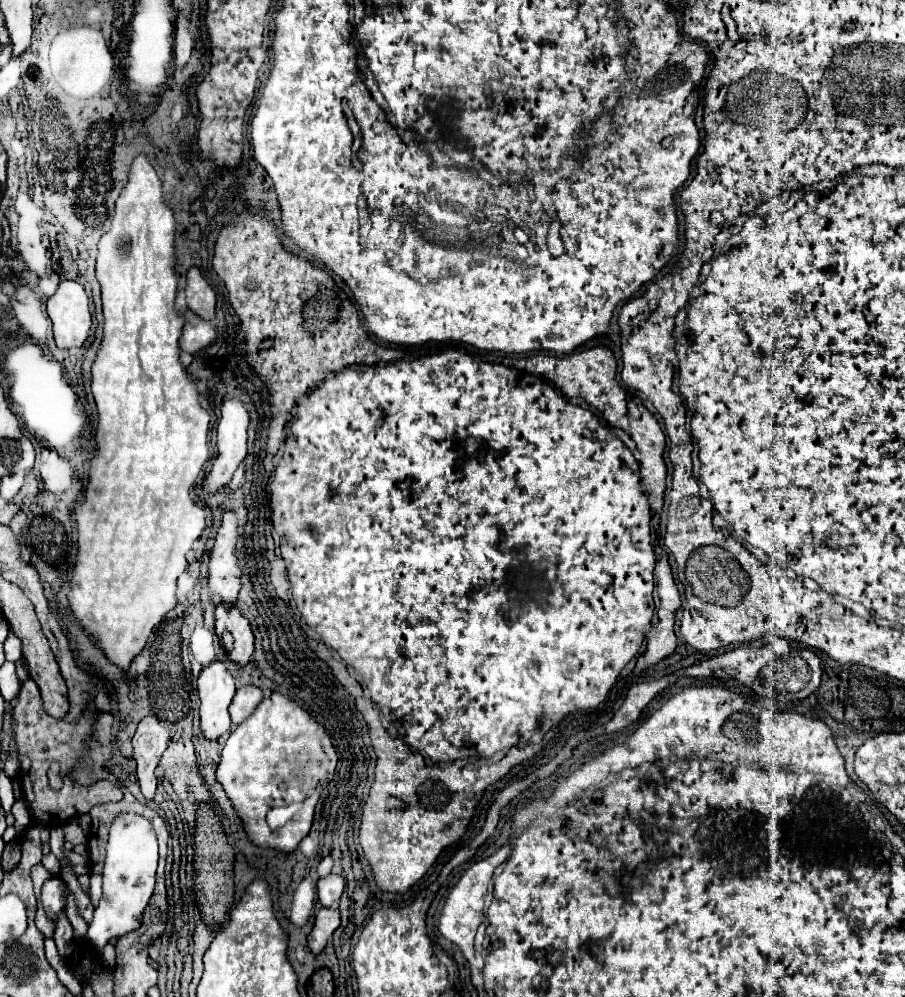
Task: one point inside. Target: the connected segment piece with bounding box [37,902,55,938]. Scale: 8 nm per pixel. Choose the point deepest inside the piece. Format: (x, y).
(45, 927)

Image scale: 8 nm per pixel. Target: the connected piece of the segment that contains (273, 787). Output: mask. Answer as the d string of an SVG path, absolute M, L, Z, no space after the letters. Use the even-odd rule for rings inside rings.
M275 690L271 692L271 696L263 698L261 704L255 708L255 712L247 720L243 720L243 724L237 726L225 740L225 746L221 752L221 764L217 768L217 778L223 784L231 802L235 804L235 810L239 812L245 824L245 830L249 834L249 840L253 844L263 846L263 848L277 848L283 852L293 852L299 846L299 842L307 836L313 824L315 806L321 798L323 788L327 788L327 784L333 780L337 760L339 758L333 748L329 732L295 700ZM289 804L299 804L299 810L293 814L293 818L281 828L275 828L275 830L269 828L265 822L267 812L275 806L289 806Z

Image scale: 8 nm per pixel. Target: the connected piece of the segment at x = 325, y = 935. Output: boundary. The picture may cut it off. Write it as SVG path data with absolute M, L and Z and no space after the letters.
M321 908L317 912L315 926L313 926L313 930L311 930L309 938L307 938L309 940L309 948L311 948L313 954L319 954L325 948L327 940L331 938L331 934L339 928L339 920L341 920L339 908Z

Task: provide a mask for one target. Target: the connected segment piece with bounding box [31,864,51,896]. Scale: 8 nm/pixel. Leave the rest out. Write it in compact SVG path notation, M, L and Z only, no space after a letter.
M35 864L35 866L31 868L31 880L33 880L33 886L35 886L35 894L37 894L37 896L41 894L41 886L43 886L43 882L45 882L47 878L51 878L51 874L43 868L43 864Z

